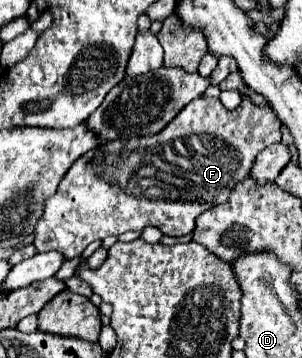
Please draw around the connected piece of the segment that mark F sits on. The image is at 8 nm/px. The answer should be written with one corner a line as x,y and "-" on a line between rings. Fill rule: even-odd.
241,94
241,97
241,106
239,106
237,110
225,110
219,99
201,96
201,98
193,100
187,108
183,108
183,112
181,112
171,124
167,124
167,126
163,128
163,132
159,132
159,134
155,134
155,136
141,136
141,138
105,142
105,146
97,146
97,148
93,148
91,152
85,152
79,160
73,162
71,170
67,170
67,174
63,176
63,180
61,180
57,192
55,192
51,198
45,200
43,216
37,220
37,226
35,226
35,242
33,242
33,244
35,244
37,252
57,250
57,252
61,252
67,260
71,260
71,258
75,258
75,256
81,256
83,250
85,250
91,242
103,240
103,238
107,238
107,236
119,236
119,234
123,234
123,232
127,232
127,230
139,230
139,232
141,232
145,226
157,226
157,228
161,228
163,234
167,234
167,236
183,236
183,234
193,232
193,228
195,228
195,218
197,218
199,214
203,214
205,210
213,208
215,202
217,202
217,204
223,204
223,202
229,198
229,194
231,194
231,190
235,188
235,184
241,182
241,180
251,172
251,164
255,162
257,154
259,154
263,148
271,146
273,142
279,142
279,140
281,140
281,122
279,122
279,118
275,116
275,112
273,112
271,108
259,108
258,105
251,102
244,94

